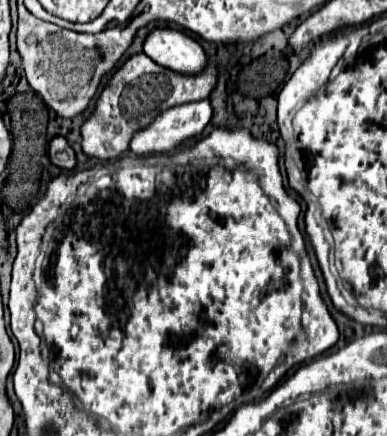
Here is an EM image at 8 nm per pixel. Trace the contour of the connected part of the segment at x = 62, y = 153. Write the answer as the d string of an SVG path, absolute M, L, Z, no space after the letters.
M58 136L50 142L50 160L54 166L62 168L62 170L72 170L76 166L76 156L74 156L74 150L70 148L70 144L66 142L66 138Z

